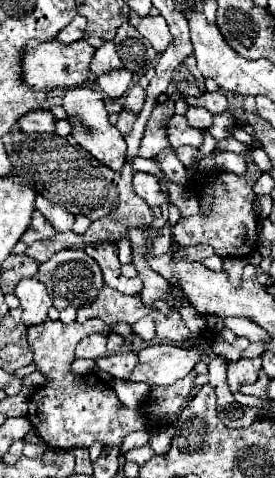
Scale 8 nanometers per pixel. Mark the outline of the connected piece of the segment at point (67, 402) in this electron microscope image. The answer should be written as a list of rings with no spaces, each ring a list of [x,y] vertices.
[[[46,318],[44,322],[28,328],[28,344],[34,354],[34,364],[40,374],[46,376],[44,386],[40,386],[32,398],[26,418],[32,422],[36,434],[50,446],[50,448],[74,448],[84,446],[90,448],[94,440],[100,440],[102,444],[122,444],[122,438],[132,430],[146,430],[148,422],[142,416],[140,410],[132,410],[120,404],[116,398],[116,392],[102,380],[96,378],[96,374],[74,374],[72,372],[72,358],[76,344],[90,334],[96,332],[110,332],[110,326],[102,322],[100,318],[92,318],[84,324],[62,324],[60,320],[52,322]]]

